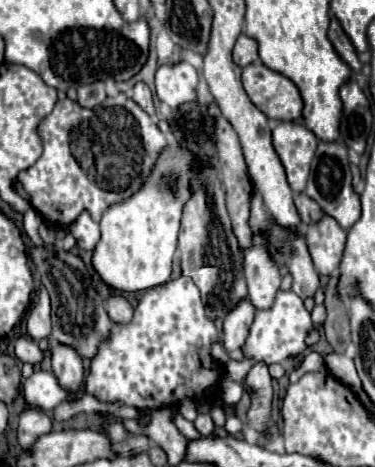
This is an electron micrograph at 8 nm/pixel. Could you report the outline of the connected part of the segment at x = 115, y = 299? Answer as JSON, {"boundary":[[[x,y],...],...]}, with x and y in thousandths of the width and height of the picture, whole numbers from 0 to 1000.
{"boundary":[[[296,630],[285,638],[285,672],[301,690],[344,690],[355,681],[349,651],[323,630]]]}

